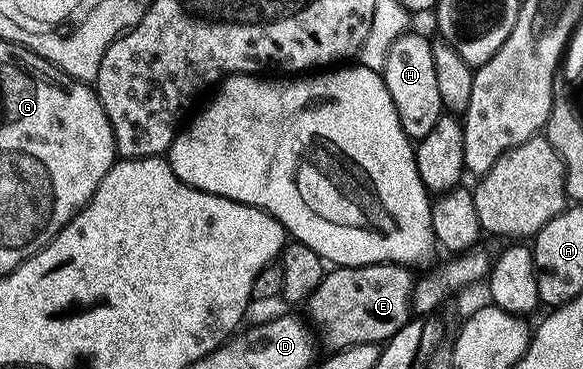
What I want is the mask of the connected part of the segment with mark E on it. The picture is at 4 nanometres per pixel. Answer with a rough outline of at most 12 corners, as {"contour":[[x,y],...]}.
{"contour":[[396,262],[328,269],[306,317],[331,352],[413,317]]}

